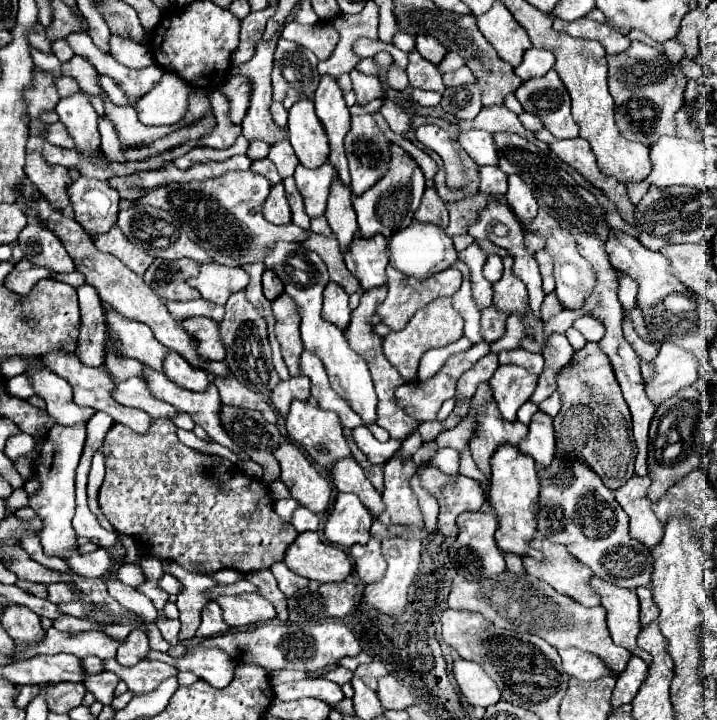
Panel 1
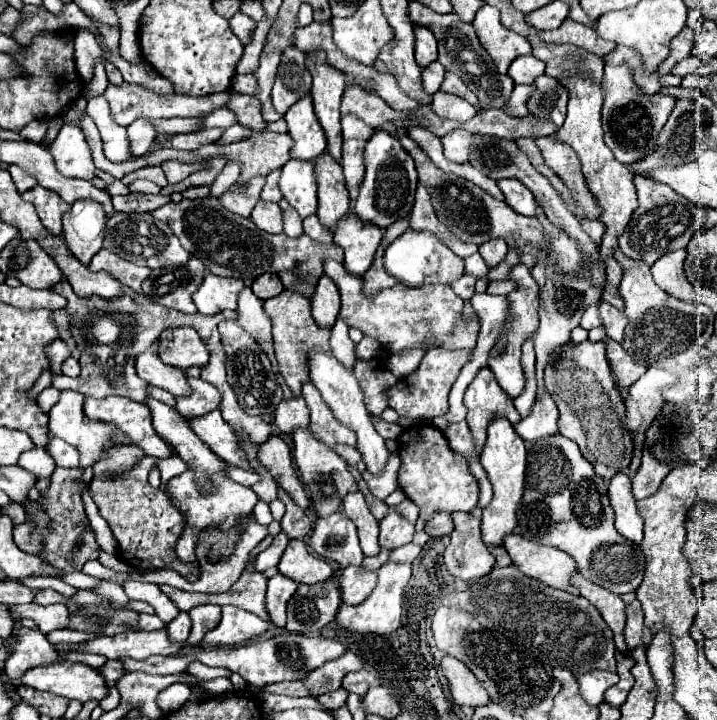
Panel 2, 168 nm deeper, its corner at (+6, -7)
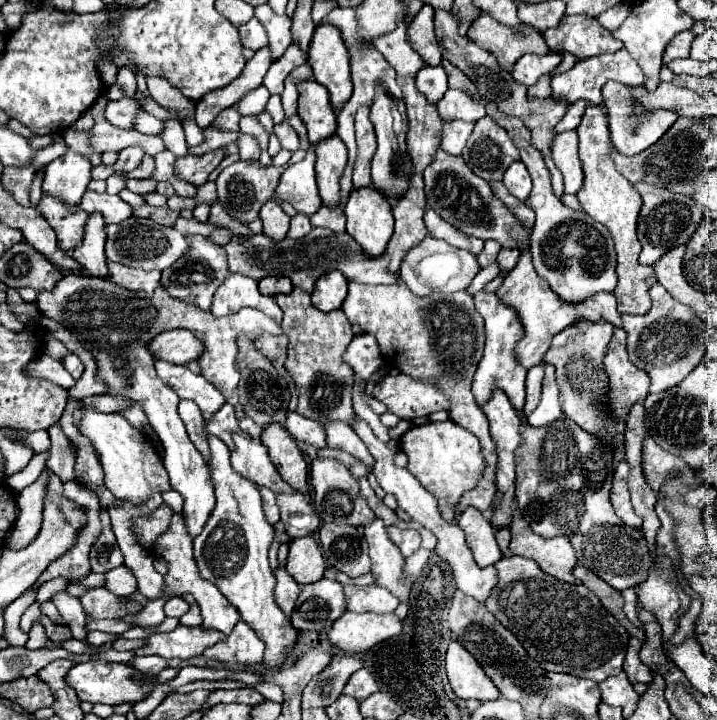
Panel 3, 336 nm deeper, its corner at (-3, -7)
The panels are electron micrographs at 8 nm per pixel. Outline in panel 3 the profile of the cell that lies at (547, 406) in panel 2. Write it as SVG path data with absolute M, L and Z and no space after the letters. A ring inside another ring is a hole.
M545 365L545 377L543 377L543 395L541 403L533 411L533 415L525 415L527 423L531 427L545 427L557 419L561 419L561 401L559 401L559 389L555 383L555 369L553 365Z

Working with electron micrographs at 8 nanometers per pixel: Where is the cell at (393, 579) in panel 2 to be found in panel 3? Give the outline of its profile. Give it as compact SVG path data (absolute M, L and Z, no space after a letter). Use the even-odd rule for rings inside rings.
M347 611L329 631L329 641L341 647L347 653L363 653L385 641L399 635L403 629L403 619L395 613L353 613Z

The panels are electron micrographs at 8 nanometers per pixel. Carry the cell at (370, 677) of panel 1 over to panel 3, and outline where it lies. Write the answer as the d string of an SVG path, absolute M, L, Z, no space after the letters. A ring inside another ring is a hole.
M359 669L357 673L351 675L349 683L345 685L343 693L355 697L357 701L367 699L371 693L375 693L379 689L379 683L373 679L373 675L367 669Z

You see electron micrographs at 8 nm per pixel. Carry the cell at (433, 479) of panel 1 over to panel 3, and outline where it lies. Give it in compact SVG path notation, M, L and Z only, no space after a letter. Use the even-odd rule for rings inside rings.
M453 421L423 423L411 427L401 437L401 449L409 459L407 471L411 471L419 479L419 483L437 497L443 519L449 523L455 521L455 507L459 505L459 499L463 497L463 493L477 487L485 471L485 457L481 453L479 439L475 439L473 433L465 431Z

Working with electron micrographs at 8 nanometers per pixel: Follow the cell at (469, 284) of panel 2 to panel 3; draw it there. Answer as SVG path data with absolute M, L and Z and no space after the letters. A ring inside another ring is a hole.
M479 291L473 295L475 299L475 307L481 313L481 317L485 319L485 355L477 367L475 379L473 379L473 395L479 407L483 407L495 393L495 389L503 391L511 405L517 411L523 411L525 405L525 375L527 371L521 371L521 367L517 367L513 363L513 343L517 343L517 339L521 339L521 323L517 323L517 315L513 315L511 307L505 307L495 293L485 293Z

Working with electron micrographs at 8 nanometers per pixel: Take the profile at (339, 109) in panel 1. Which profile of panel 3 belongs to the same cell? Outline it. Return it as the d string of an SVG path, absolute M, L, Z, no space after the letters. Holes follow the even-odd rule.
M317 27L307 61L315 69L315 81L329 91L335 111L341 109L353 93L347 59L349 53L345 51L345 43L341 43L341 35L337 35L333 27Z

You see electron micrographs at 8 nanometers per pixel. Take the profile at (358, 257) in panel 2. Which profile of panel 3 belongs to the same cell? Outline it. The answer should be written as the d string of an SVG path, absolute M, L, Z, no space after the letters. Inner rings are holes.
M365 187L365 191L353 191L347 205L345 205L345 215L347 215L347 233L363 247L367 257L381 257L391 235L393 235L393 215L391 215L391 205L373 191L373 187Z

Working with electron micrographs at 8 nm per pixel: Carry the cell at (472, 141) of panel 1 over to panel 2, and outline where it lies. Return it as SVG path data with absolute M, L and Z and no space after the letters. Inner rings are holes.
M454 129L442 137L442 145L444 145L444 157L448 161L464 163L464 161L468 161L472 135L464 129Z

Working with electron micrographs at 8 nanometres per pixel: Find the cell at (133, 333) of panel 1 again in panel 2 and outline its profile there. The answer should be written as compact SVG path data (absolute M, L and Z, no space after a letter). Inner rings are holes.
M148 349L136 359L136 371L138 377L148 381L154 387L170 391L174 397L188 395L188 381L182 369L170 367L166 363L160 363L160 357L154 349Z

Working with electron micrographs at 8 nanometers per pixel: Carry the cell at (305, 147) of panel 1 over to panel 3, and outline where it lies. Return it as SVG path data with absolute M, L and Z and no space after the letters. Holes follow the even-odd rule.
M301 81L297 87L299 87L299 117L307 127L309 143L317 145L325 139L329 139L329 135L335 135L335 111L329 103L329 93L317 81Z

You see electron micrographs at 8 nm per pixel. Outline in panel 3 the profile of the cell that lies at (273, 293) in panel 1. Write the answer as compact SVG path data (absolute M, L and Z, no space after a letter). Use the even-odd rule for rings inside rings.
M265 277L259 281L259 291L263 295L279 295L279 293L291 293L293 285L287 277Z

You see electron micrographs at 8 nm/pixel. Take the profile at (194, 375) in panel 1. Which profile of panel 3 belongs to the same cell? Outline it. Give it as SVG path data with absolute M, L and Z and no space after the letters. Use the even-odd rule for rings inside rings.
M225 403L209 419L205 419L205 431L209 431L211 435L217 435L223 443L227 443L227 447L233 447L233 439L231 439L231 433L233 431L243 433L239 429L239 425L237 425L235 411L233 411L233 407L229 403Z

